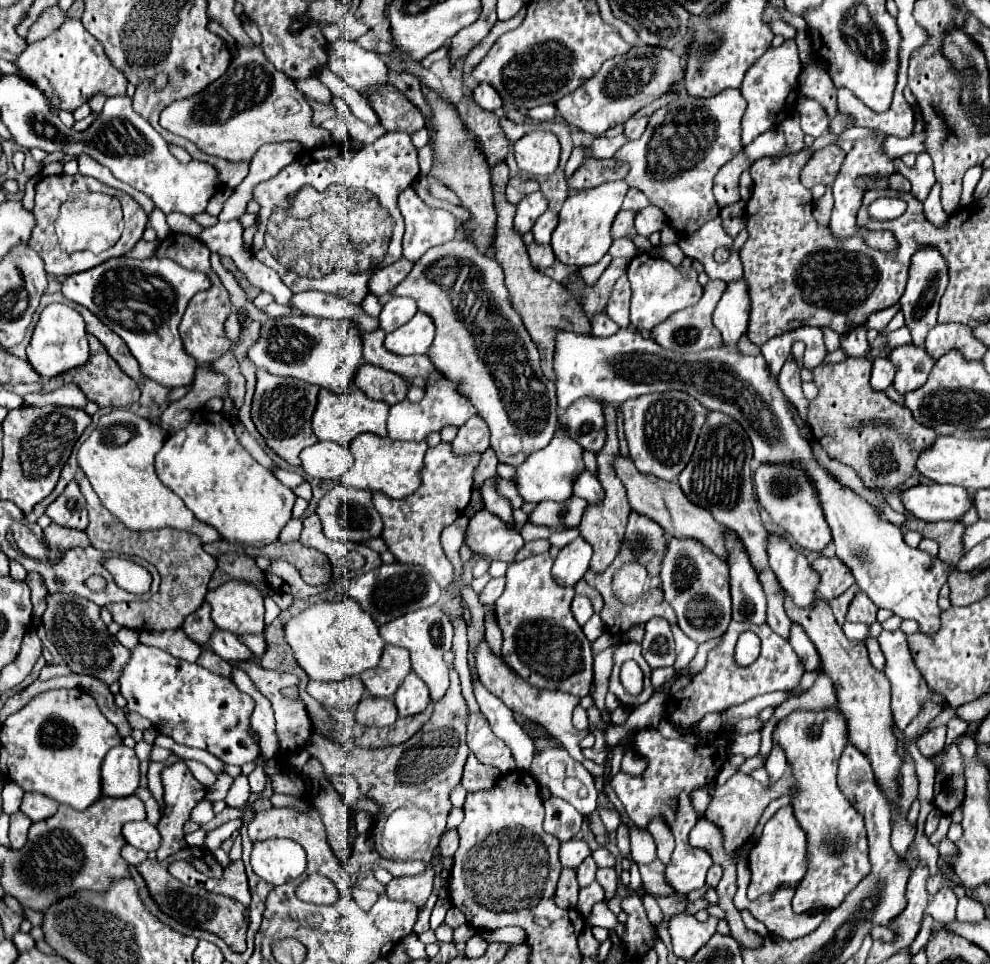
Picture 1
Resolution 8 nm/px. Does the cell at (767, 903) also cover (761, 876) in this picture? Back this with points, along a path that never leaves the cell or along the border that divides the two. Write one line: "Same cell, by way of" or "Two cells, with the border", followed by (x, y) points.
Two cells, with the border (747, 861), (748, 869), (750, 869), (752, 876), (748, 887), (749, 897), (754, 898), (763, 896), (763, 894), (774, 894), (781, 888), (795, 889)

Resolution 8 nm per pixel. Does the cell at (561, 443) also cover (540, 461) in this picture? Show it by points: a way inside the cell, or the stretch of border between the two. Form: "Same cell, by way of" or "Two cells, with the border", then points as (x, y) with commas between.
Same cell, by way of (552, 452)

